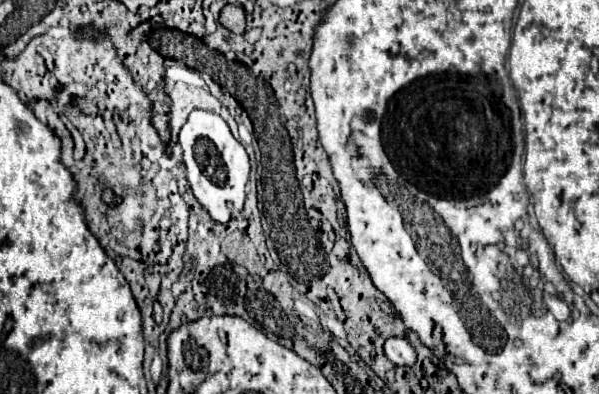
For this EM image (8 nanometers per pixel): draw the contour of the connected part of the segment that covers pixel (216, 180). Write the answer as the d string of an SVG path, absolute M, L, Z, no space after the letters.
M193 111L179 133L179 143L183 147L183 163L187 167L187 179L193 189L195 199L203 209L215 219L215 223L229 223L235 213L243 211L245 205L245 185L249 183L249 157L245 147L231 135L227 123L209 111Z

